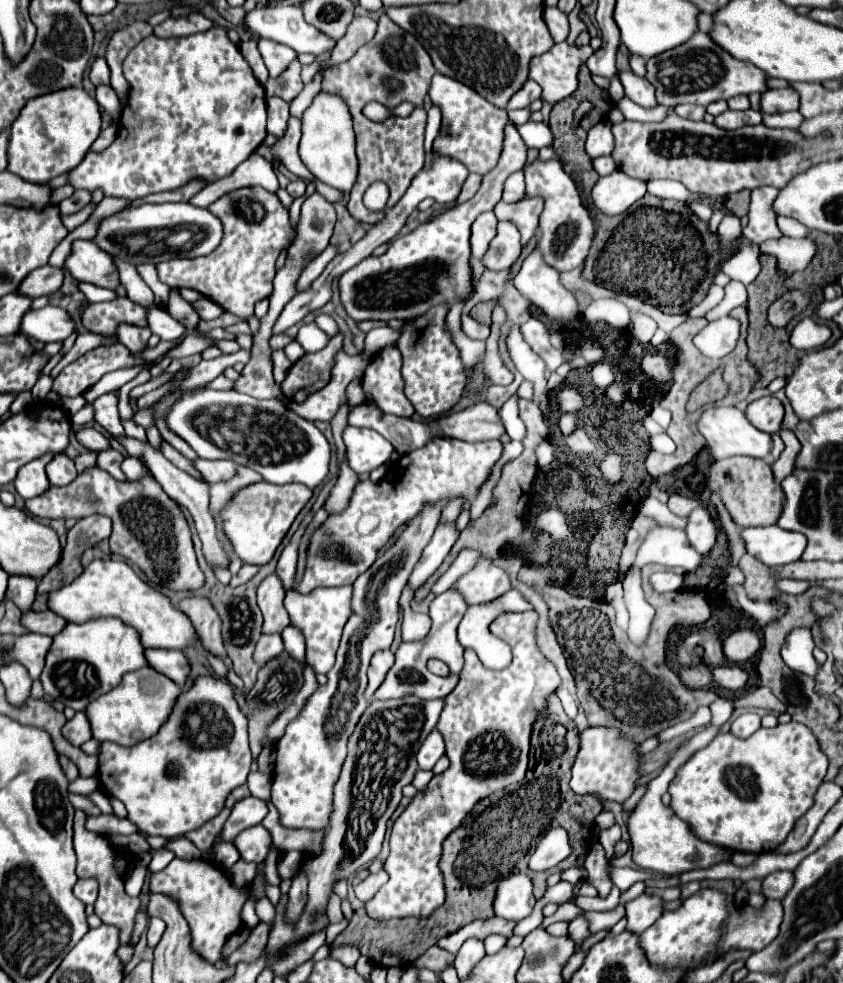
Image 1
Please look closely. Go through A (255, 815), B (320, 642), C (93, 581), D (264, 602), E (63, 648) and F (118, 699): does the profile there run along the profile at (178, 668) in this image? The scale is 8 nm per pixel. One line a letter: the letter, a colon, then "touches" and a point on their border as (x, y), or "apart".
A: apart
B: apart
C: touches (165, 648)
D: apart
E: touches (145, 657)
F: touches (165, 676)

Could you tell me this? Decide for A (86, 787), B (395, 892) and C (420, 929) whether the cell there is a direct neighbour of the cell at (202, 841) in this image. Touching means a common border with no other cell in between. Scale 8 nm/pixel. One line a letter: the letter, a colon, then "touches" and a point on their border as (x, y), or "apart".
A: apart
B: apart
C: apart

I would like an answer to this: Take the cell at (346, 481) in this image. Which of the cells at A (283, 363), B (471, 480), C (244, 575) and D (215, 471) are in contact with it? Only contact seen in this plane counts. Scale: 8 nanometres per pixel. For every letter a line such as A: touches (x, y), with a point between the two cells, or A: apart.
A: apart
B: touches (348, 500)
C: apart
D: apart

